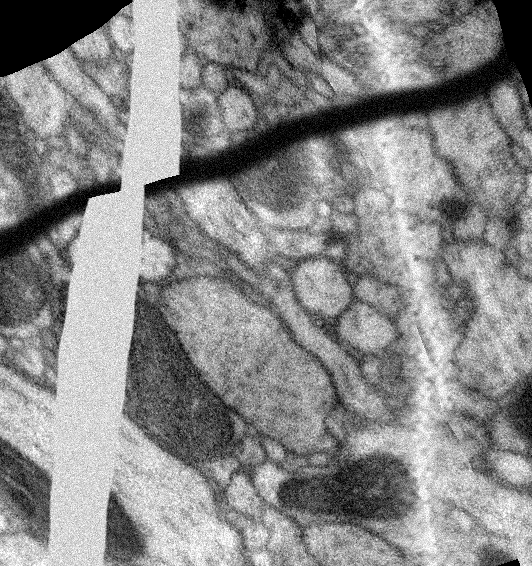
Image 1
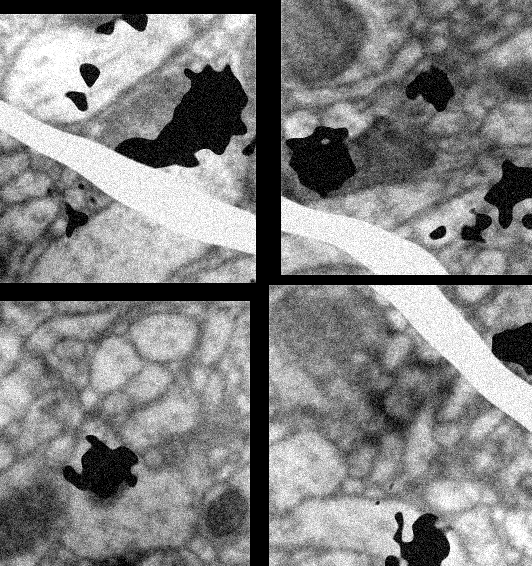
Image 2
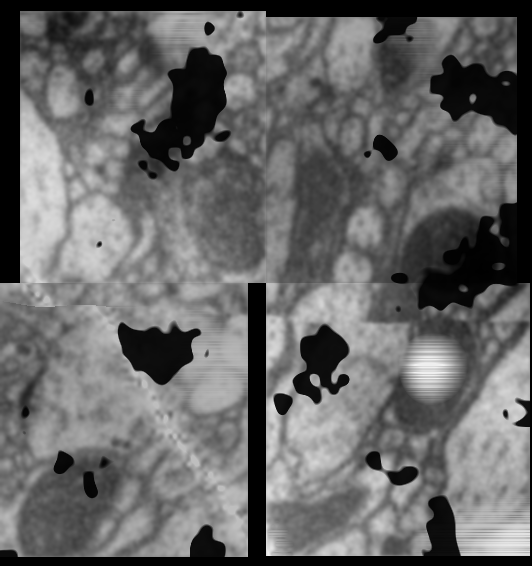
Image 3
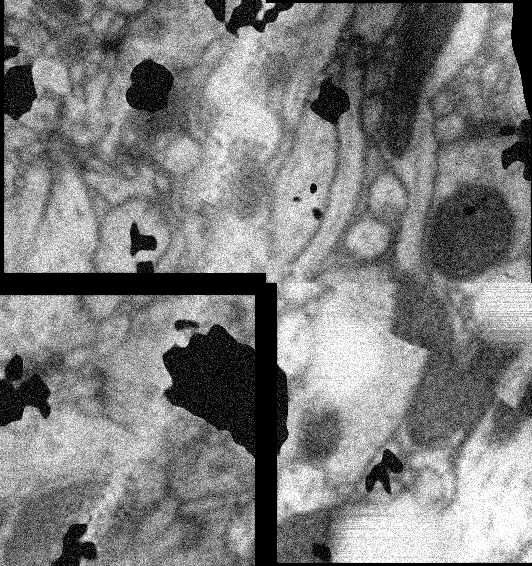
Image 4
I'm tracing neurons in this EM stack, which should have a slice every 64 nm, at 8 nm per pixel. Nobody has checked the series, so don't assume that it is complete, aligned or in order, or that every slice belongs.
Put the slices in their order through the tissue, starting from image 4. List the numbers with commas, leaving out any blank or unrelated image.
4, 1, 3, 2

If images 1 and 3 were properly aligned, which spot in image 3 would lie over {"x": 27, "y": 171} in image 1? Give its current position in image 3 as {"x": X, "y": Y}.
{"x": 380, "y": 108}

